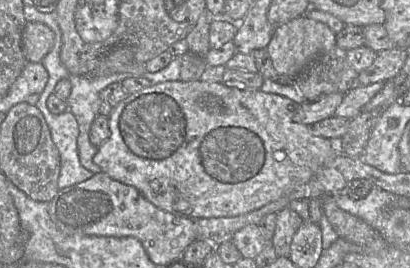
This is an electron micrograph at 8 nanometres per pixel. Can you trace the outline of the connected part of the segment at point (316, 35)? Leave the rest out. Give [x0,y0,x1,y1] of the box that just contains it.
[266,16,336,81]

